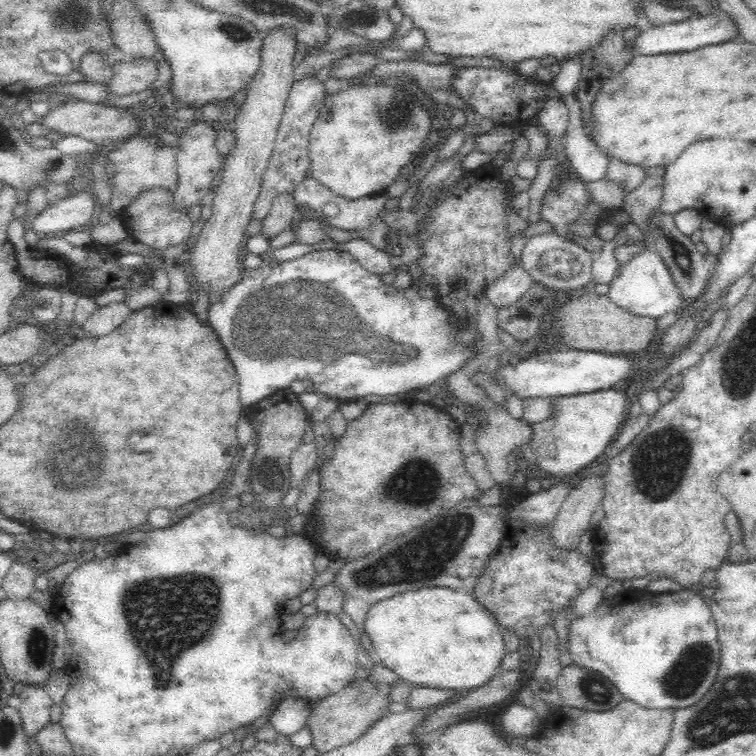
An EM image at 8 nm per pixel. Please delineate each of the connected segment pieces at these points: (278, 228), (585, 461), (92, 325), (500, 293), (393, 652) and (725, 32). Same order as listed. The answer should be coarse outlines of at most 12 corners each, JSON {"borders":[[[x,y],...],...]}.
{"borders":[[[292,191],[279,194],[262,220],[266,238],[279,236],[296,214]],[[632,394],[555,397],[528,444],[551,476],[594,462]],[[124,301],[92,309],[86,335],[101,337],[130,316]],[[519,262],[486,288],[496,308],[513,305],[534,279]],[[470,591],[370,607],[377,661],[415,686],[468,692],[500,671],[496,617]],[[726,12],[652,26],[635,56],[690,52],[739,39]]]}

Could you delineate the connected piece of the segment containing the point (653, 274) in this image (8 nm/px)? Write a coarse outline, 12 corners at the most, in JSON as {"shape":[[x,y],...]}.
{"shape":[[653,244],[618,265],[607,295],[654,319],[687,304]]}

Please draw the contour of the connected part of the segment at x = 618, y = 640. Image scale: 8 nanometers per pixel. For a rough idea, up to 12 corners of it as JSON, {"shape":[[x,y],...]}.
{"shape":[[694,589],[571,612],[572,662],[651,710],[686,708],[720,666]]}

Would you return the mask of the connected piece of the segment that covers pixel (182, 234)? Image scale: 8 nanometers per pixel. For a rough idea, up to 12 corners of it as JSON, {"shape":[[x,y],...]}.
{"shape":[[144,190],[121,217],[156,250],[190,242],[188,210],[173,192]]}

